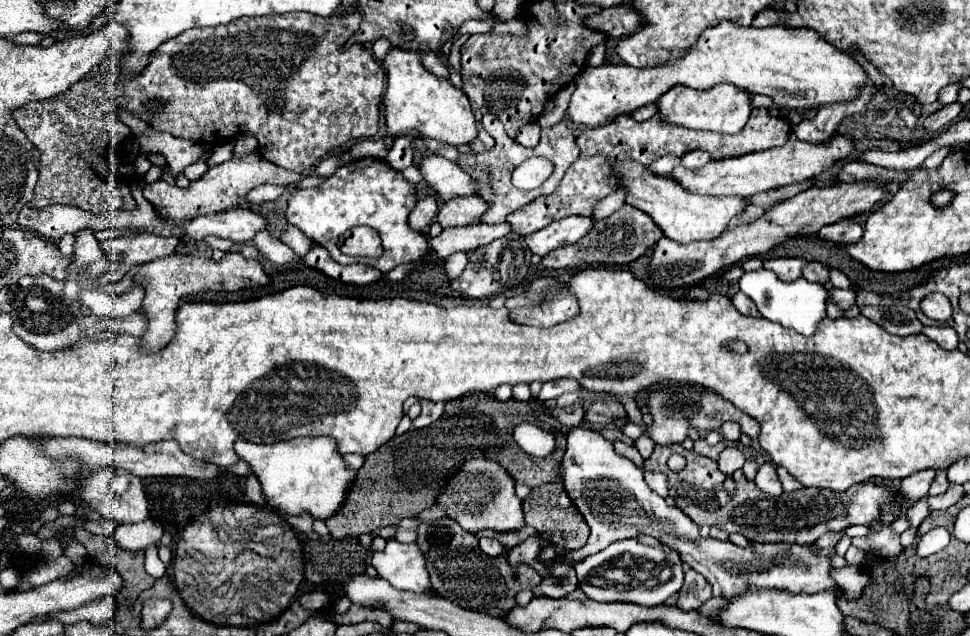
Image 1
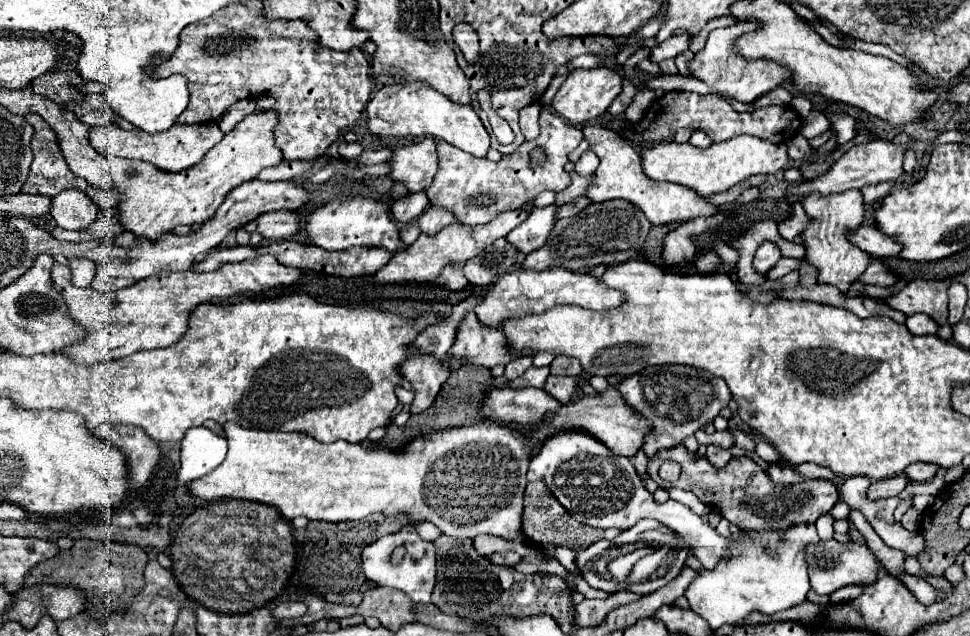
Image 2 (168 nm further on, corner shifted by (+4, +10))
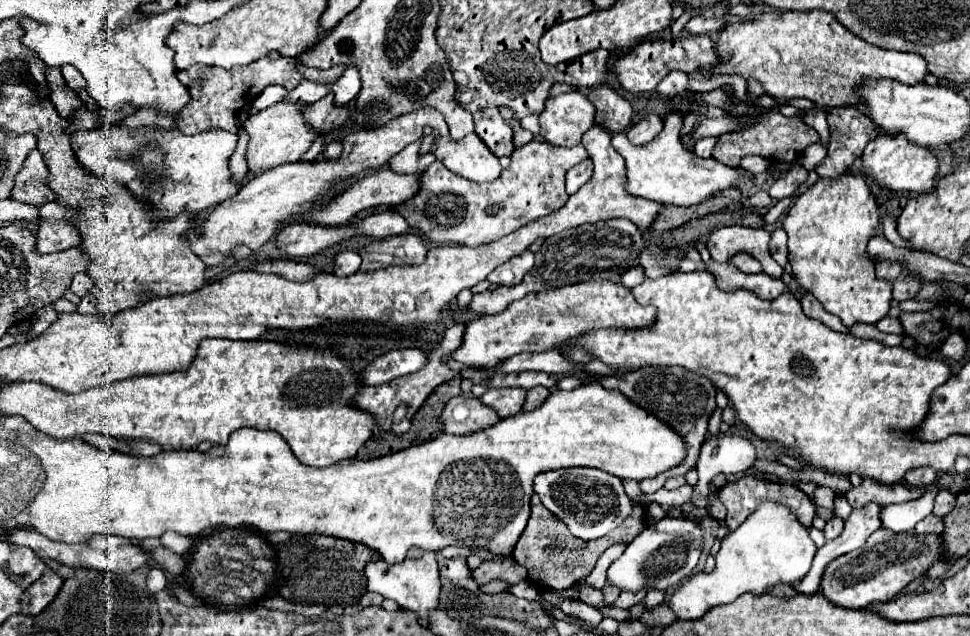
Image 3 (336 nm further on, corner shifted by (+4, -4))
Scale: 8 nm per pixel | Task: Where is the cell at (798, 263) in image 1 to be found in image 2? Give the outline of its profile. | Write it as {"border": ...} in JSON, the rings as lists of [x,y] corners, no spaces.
{"border":[[[765,242],[765,244],[761,244],[761,246],[757,248],[753,264],[755,264],[755,270],[757,270],[757,272],[767,274],[781,258],[783,258],[783,254],[781,254],[779,246],[775,246],[775,244],[771,244],[771,242]]]}

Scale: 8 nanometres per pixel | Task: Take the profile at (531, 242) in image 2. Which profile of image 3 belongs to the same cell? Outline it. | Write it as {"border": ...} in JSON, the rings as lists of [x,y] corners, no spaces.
{"border":[[[525,250],[521,256],[511,258],[509,262],[497,266],[491,274],[489,274],[489,282],[497,284],[497,286],[513,286],[519,284],[523,280],[523,276],[533,268],[533,252]]]}

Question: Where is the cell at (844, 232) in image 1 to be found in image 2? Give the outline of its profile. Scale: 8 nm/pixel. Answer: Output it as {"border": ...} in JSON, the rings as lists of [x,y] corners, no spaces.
{"border":[[[859,226],[857,230],[849,230],[847,236],[853,244],[857,244],[857,248],[879,258],[895,256],[901,252],[897,242],[893,242],[889,236],[883,236],[883,232],[879,232],[875,226]]]}

